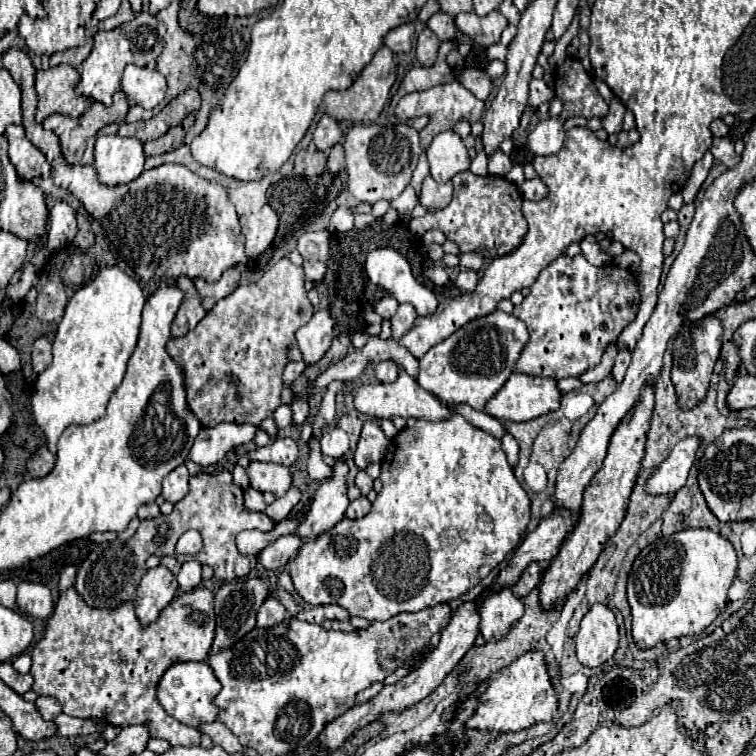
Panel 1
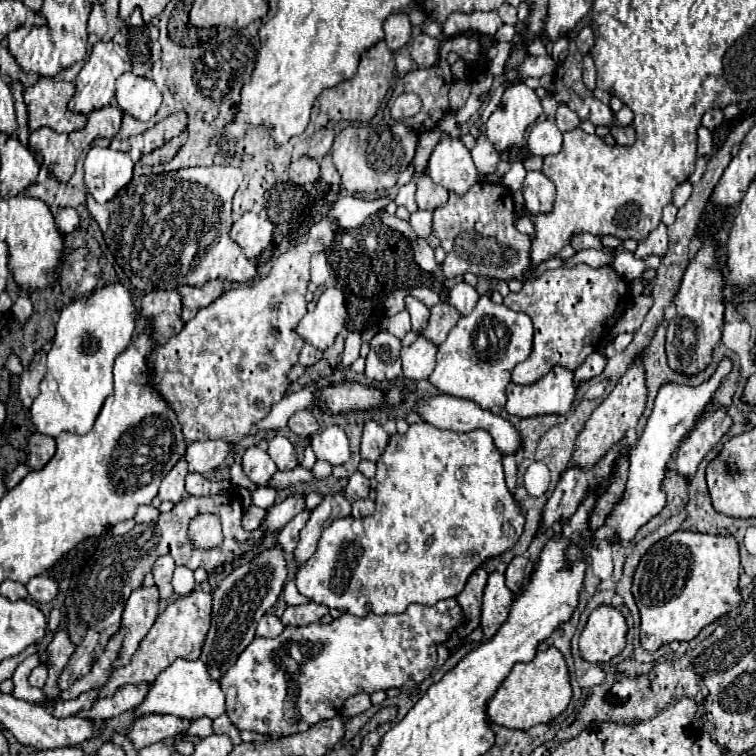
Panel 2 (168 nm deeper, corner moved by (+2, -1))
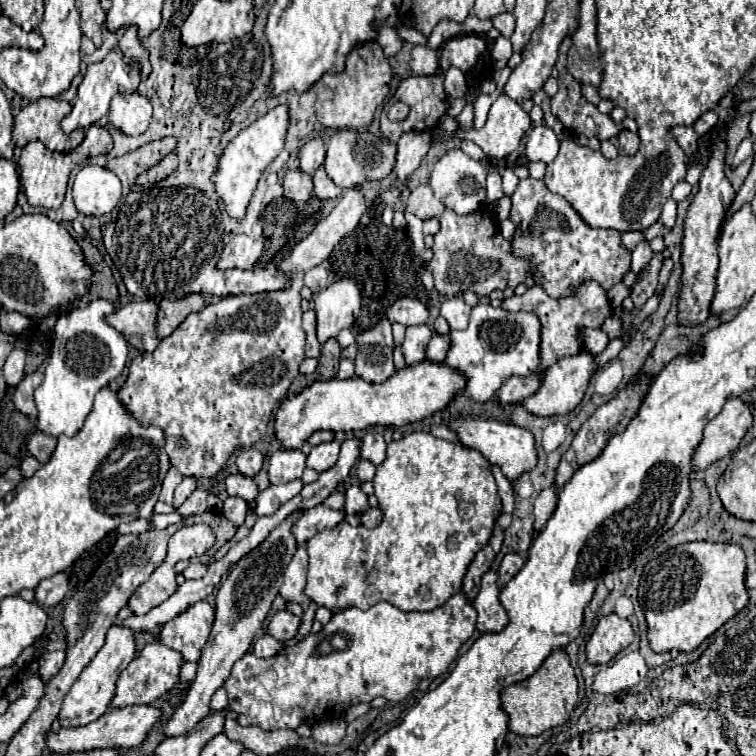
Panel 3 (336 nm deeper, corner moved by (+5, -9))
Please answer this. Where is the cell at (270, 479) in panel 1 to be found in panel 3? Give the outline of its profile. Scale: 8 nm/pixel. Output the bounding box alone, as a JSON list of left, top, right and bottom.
[236,447,264,477]

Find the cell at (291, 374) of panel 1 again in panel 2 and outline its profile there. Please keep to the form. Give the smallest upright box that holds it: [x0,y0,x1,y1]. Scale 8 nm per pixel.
[297,345,323,367]

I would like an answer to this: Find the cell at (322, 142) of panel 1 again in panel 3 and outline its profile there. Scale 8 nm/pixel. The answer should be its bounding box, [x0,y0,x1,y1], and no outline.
[298,139,326,175]

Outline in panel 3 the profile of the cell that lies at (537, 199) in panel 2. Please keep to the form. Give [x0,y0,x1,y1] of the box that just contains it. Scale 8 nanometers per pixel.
[510,179,630,299]

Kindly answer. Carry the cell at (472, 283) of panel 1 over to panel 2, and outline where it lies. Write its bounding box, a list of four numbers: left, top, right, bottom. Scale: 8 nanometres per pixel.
[449,281,481,315]

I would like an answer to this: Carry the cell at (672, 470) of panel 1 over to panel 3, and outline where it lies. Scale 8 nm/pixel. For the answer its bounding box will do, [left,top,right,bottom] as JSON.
[694,397,752,471]

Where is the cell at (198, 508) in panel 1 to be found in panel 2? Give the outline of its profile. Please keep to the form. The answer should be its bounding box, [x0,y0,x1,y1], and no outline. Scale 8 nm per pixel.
[59,493,263,689]

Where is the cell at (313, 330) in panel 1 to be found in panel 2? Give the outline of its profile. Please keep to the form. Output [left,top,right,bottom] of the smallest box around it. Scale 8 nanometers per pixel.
[295,287,345,351]

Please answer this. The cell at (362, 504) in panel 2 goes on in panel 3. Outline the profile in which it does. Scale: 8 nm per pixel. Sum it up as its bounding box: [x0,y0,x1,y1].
[362,509,382,527]

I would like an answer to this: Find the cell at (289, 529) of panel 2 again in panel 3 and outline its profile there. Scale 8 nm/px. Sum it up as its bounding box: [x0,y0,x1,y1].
[292,505,346,545]

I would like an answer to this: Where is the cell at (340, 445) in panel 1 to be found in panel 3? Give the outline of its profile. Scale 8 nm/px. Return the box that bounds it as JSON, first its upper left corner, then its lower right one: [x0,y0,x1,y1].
[306,441,340,473]

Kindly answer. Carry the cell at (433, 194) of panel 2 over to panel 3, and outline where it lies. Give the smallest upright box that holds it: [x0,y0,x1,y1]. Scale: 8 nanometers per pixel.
[406,185,444,221]

